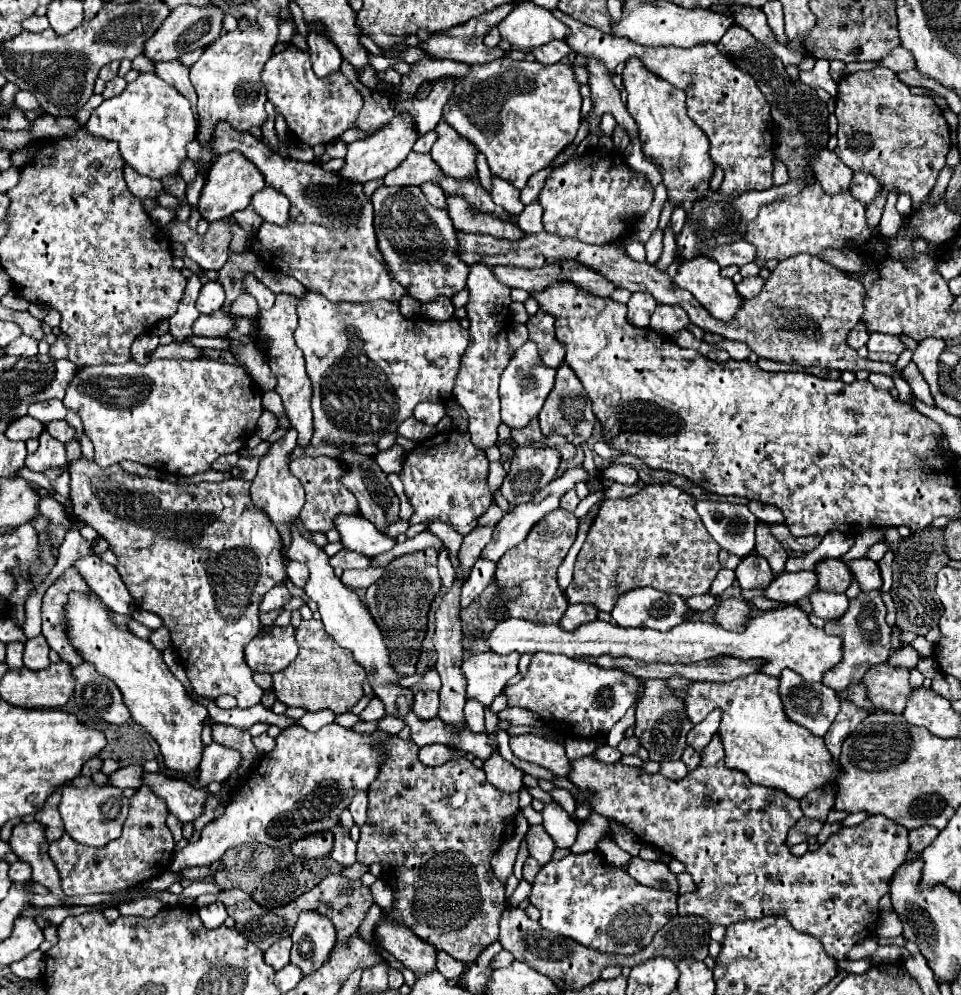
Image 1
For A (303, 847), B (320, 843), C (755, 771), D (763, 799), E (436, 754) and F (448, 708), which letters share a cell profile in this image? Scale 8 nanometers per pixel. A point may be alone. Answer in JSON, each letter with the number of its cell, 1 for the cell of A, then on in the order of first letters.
{"A":1,"B":1,"C":2,"D":3,"E":4,"F":5}

